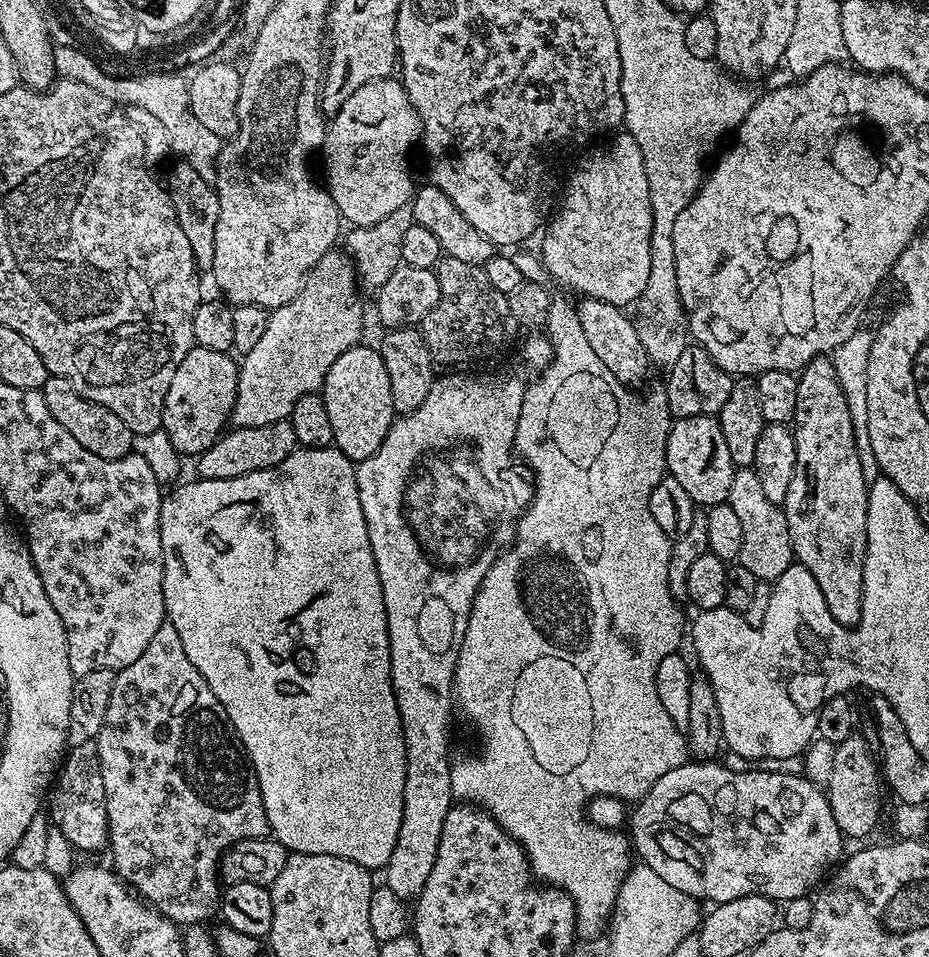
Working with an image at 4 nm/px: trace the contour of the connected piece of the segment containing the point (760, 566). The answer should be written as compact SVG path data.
M736 468L733 471L726 502L742 521L742 550L738 563L746 566L746 570L750 570L750 574L754 574L754 578L761 582L779 578L794 562L790 526L786 522L783 507L766 498L755 468Z

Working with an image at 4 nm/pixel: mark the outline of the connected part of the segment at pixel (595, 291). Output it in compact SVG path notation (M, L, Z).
M627 134L615 136L609 144L594 149L588 161L569 180L567 177L566 191L543 229L544 245L540 248L540 256L544 259L545 270L570 291L584 292L580 294L590 300L629 306L649 291L652 279L650 182L636 139Z

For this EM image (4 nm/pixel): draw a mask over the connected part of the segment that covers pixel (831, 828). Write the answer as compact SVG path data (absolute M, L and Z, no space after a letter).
M689 762L670 770L670 774L662 774L662 778L654 782L652 789L633 808L636 809L628 820L627 831L630 833L630 843L635 855L644 859L641 860L643 867L654 870L654 874L658 874L658 878L663 878L669 886L674 886L674 890L682 890L682 894L690 894L701 902L709 900L709 905L712 906L734 902L734 898L746 898L747 895L768 896L775 902L787 902L799 896L807 896L817 887L816 880L823 881L837 867L841 859L840 851L846 843L844 833L838 830L838 822L834 822L827 795L811 780L794 773L766 773L761 770L734 773L722 762Z

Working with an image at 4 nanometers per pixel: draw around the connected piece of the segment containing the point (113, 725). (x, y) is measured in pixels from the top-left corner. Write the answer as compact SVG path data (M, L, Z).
M165 622L158 626L154 638L150 638L146 650L141 656L130 662L130 666L121 668L116 673L114 690L110 694L110 707L106 709L106 722L102 730L94 737L100 769L102 770L102 786L106 790L106 814L108 815L108 848L112 852L112 864L117 876L140 897L141 900L157 908L162 915L177 926L190 924L204 924L218 912L218 905L222 895L222 881L220 878L220 858L225 850L234 846L240 840L259 840L269 835L266 806L262 806L262 790L258 786L256 772L244 753L242 742L226 714L222 710L222 702L214 698L214 690L206 686L206 678L198 674L198 666L190 662L186 649L182 647L182 637L174 626Z

